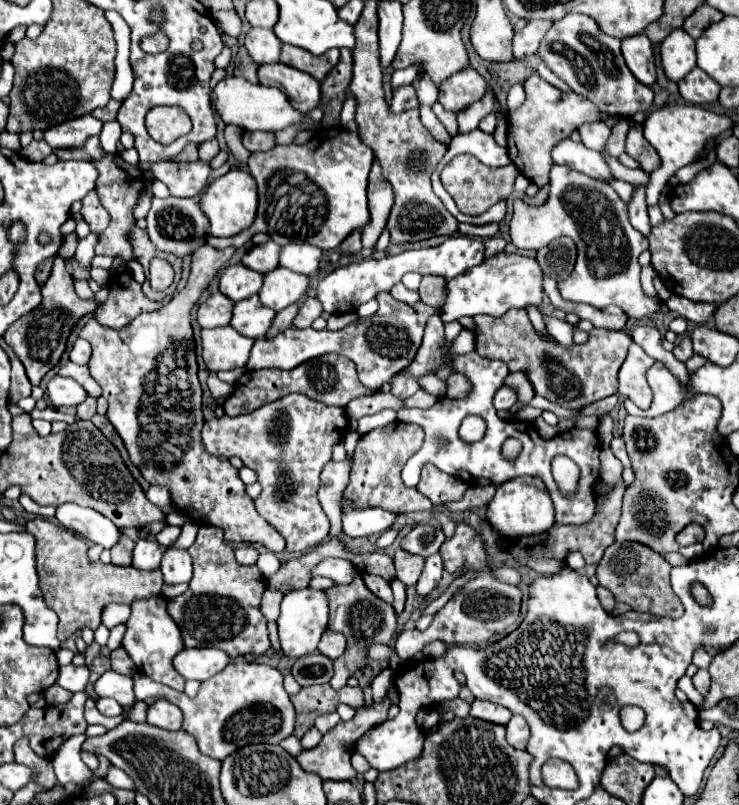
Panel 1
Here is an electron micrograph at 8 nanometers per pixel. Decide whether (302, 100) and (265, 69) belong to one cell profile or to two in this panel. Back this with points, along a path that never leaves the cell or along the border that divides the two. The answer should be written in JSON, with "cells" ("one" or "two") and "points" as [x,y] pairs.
{"cells":"one","points":[[303,92]]}

